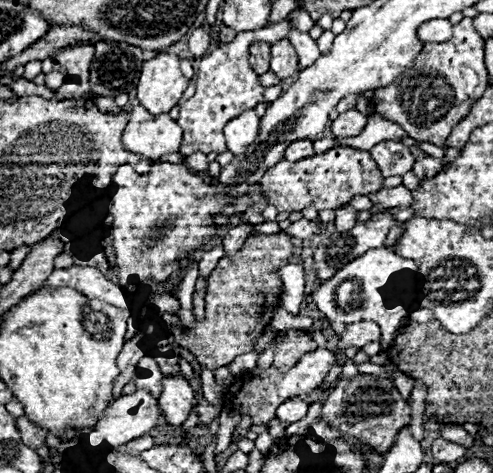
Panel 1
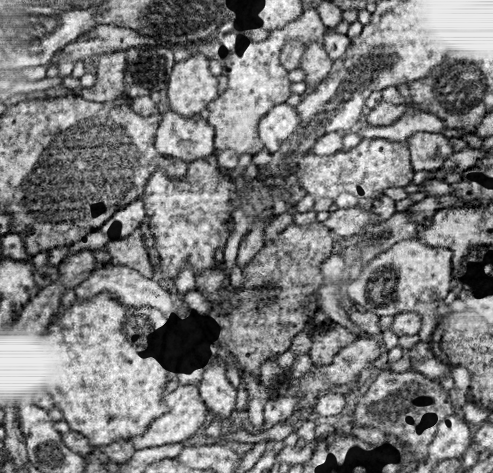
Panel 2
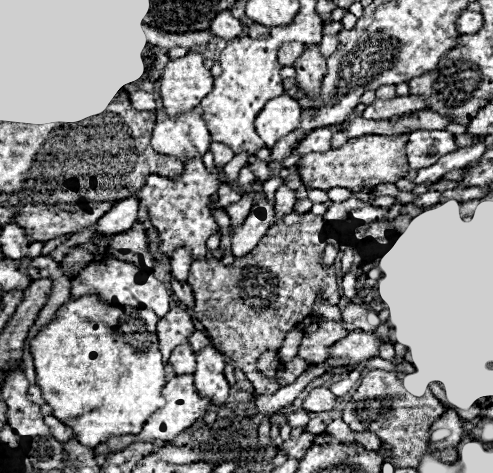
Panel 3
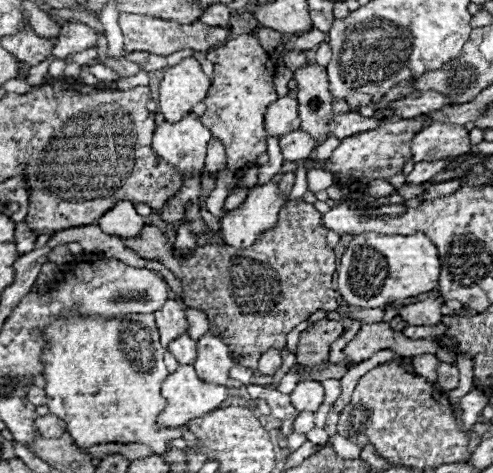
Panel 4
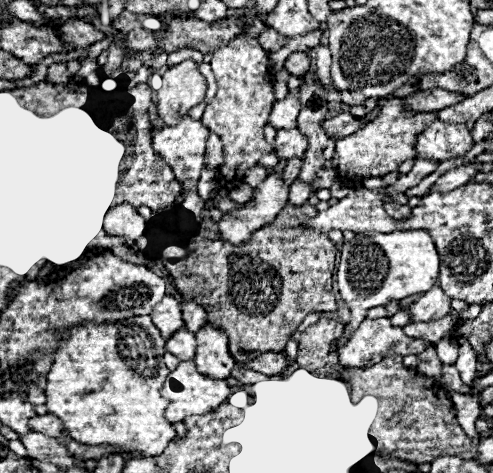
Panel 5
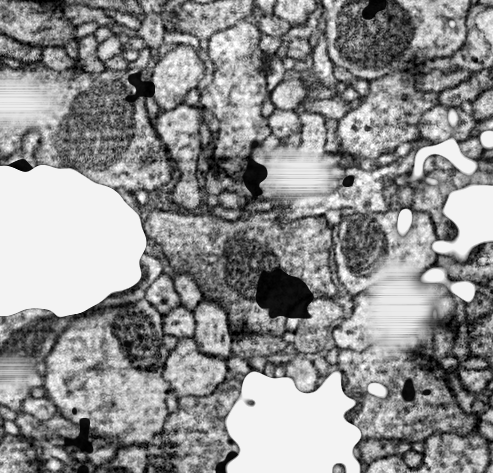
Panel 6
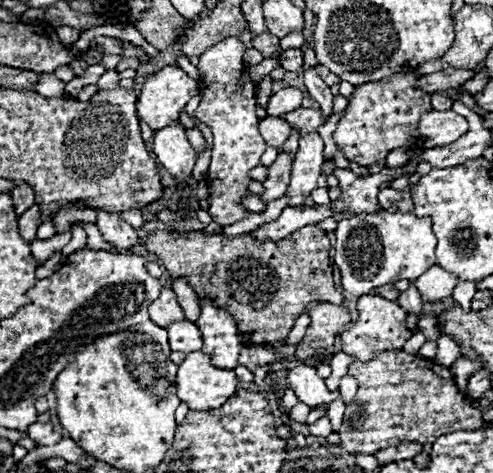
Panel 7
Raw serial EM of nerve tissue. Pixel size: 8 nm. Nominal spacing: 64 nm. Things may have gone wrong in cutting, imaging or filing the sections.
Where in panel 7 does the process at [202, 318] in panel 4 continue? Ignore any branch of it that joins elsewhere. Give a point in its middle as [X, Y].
[186, 296]

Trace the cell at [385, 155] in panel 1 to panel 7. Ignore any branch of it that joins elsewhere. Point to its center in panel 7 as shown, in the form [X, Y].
[439, 128]

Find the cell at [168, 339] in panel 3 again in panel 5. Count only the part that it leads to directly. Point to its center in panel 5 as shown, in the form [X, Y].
[167, 316]

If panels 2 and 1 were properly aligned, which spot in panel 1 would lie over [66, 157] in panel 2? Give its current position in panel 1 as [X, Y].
[33, 152]

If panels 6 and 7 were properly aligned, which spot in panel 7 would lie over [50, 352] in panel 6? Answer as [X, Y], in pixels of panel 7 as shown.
[57, 377]

